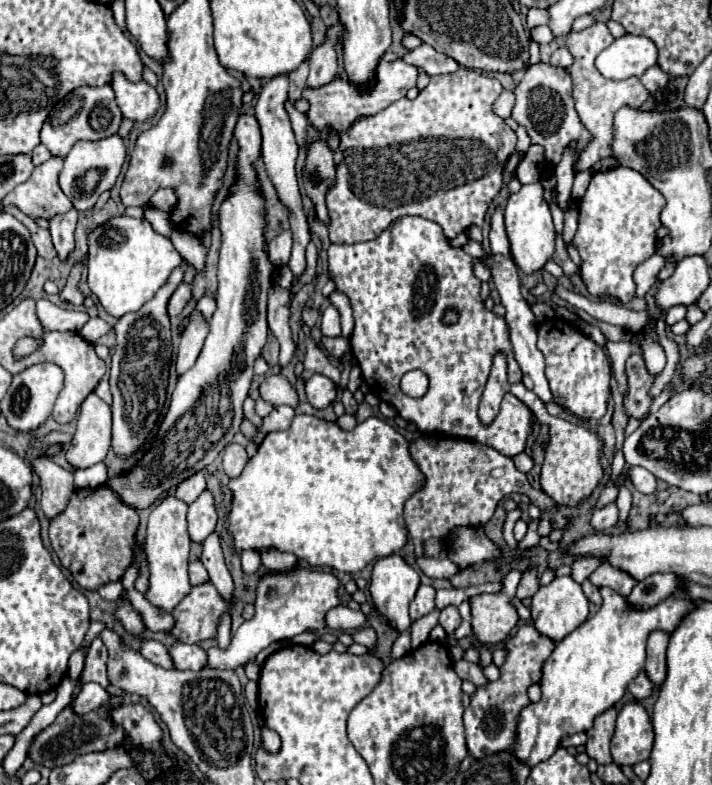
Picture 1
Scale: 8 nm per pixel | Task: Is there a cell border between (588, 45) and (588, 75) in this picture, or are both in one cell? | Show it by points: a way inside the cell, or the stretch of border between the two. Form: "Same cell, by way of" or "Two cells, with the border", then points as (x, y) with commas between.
Same cell, by way of (589, 59)

